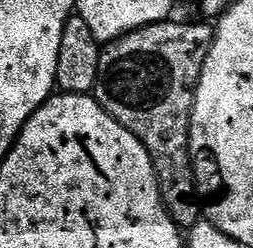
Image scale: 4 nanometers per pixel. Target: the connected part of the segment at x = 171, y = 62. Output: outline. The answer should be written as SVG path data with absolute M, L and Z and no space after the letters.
M168 18L162 24L138 28L111 41L99 53L99 77L93 93L100 106L145 146L153 162L163 205L173 222L183 230L190 230L201 219L201 204L199 208L199 196L195 193L195 172L191 169L191 111L207 52L215 40L214 27L207 24L178 24L175 18Z

